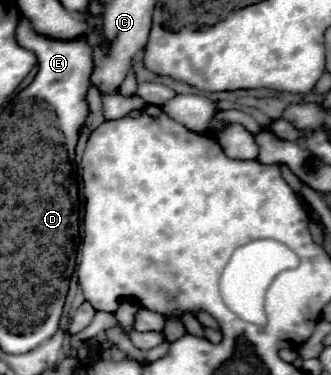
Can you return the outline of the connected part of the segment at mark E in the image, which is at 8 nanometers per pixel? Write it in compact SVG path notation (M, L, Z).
M20 17L20 23L16 27L16 41L24 49L36 53L38 57L38 73L34 81L24 91L20 91L18 97L22 101L28 101L28 99L46 101L46 105L56 109L58 133L62 133L62 145L66 145L66 149L74 149L78 141L78 131L84 125L86 115L88 115L88 105L84 101L84 95L90 87L90 79L88 79L90 57L92 57L90 35L76 37L74 41L50 41L50 37L38 37L38 33L30 29L30 21L26 21L26 17Z

